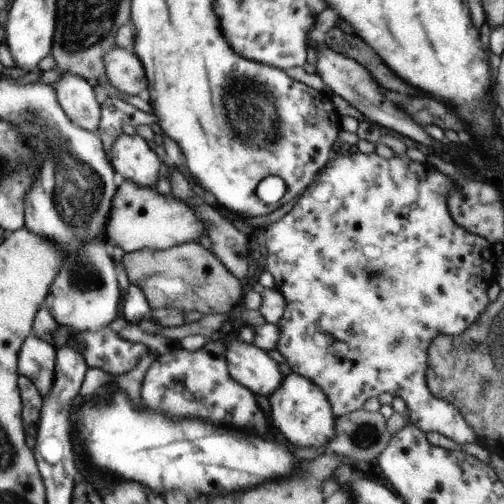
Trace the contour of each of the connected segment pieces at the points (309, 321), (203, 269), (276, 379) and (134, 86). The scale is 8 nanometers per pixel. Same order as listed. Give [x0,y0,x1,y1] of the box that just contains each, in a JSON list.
[[264,148,495,444],[120,242,241,314],[225,338,283,400],[104,46,147,96]]

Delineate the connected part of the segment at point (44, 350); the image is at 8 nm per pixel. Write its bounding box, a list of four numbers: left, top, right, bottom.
[18,335,56,396]

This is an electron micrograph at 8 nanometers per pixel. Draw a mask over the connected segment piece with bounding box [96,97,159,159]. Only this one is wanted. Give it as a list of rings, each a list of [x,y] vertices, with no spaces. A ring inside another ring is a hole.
[[[105,98],[100,104],[100,119],[96,132],[109,159],[109,150],[113,141],[122,133],[123,126],[158,124],[153,113],[144,113],[121,98]]]

